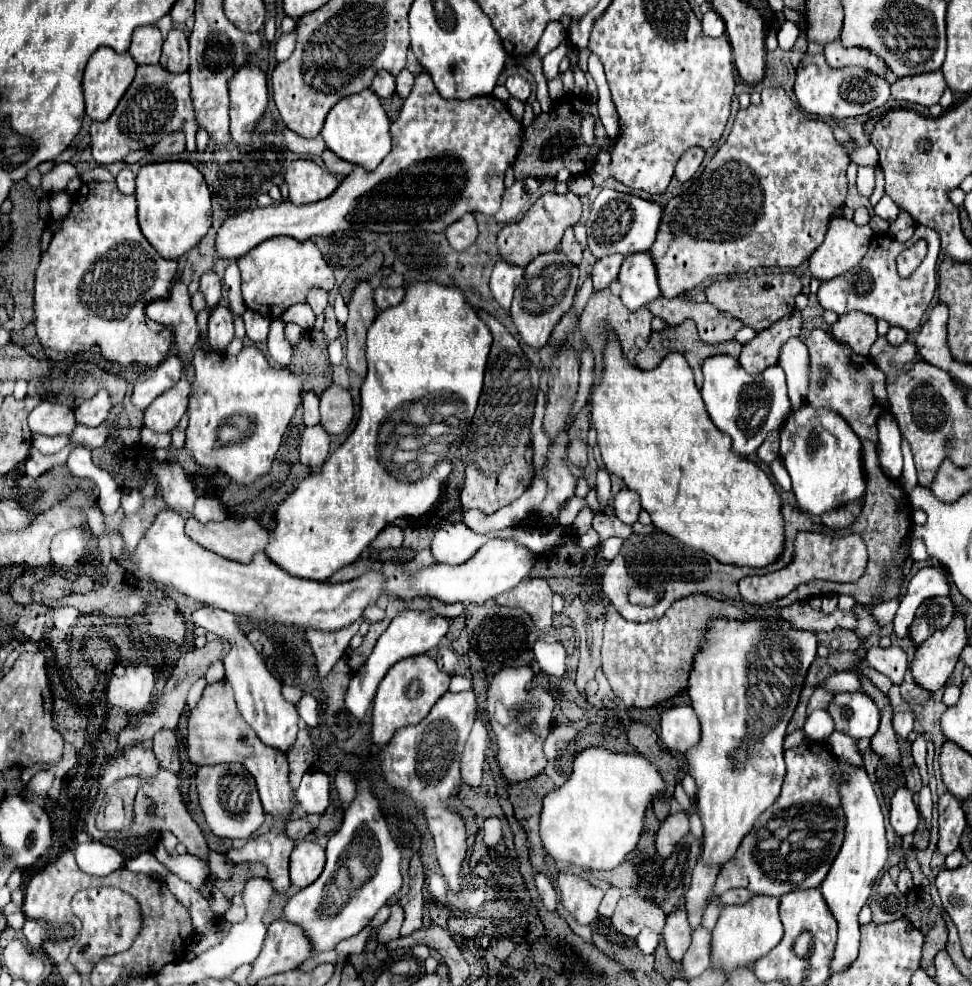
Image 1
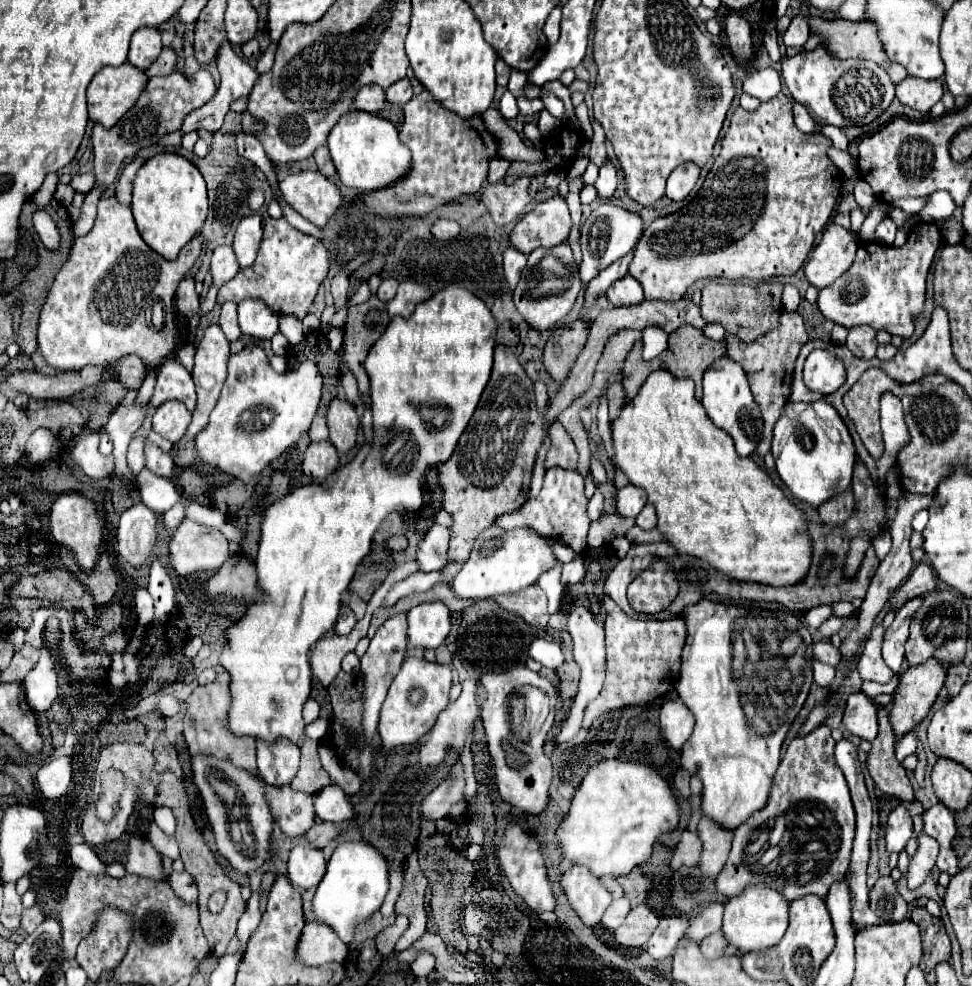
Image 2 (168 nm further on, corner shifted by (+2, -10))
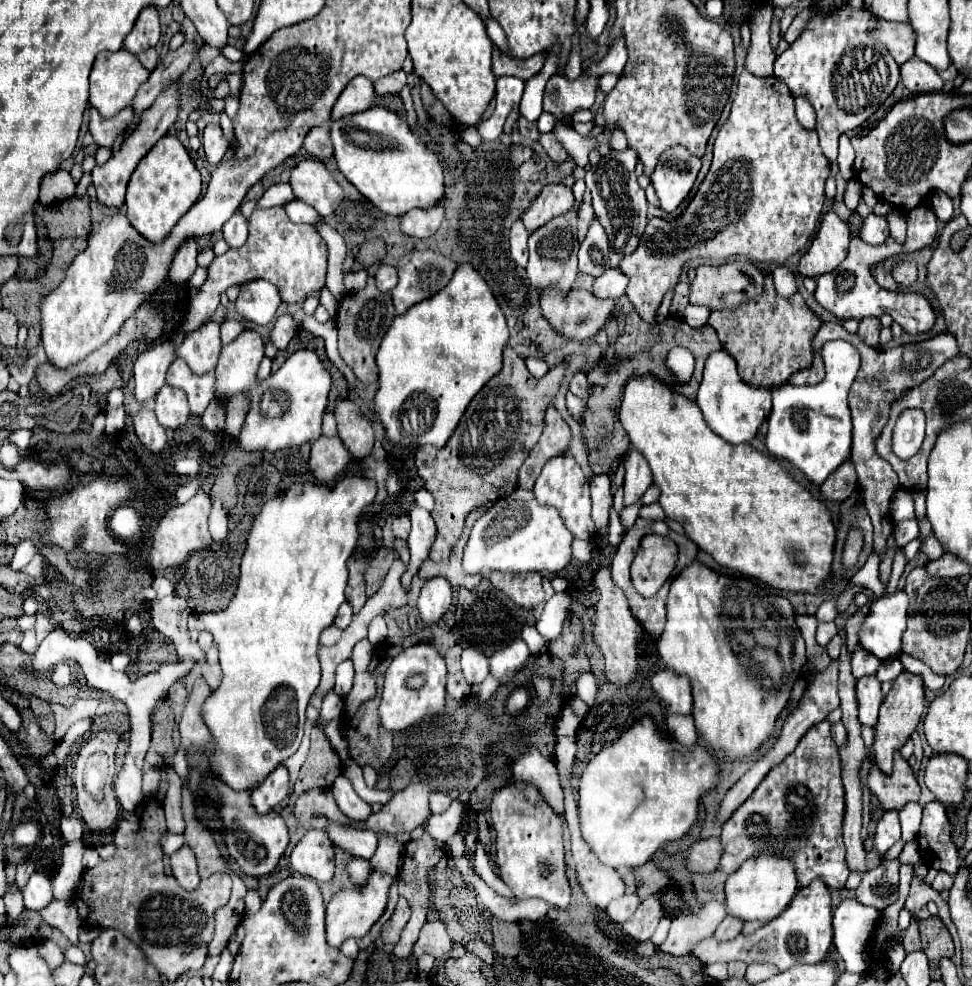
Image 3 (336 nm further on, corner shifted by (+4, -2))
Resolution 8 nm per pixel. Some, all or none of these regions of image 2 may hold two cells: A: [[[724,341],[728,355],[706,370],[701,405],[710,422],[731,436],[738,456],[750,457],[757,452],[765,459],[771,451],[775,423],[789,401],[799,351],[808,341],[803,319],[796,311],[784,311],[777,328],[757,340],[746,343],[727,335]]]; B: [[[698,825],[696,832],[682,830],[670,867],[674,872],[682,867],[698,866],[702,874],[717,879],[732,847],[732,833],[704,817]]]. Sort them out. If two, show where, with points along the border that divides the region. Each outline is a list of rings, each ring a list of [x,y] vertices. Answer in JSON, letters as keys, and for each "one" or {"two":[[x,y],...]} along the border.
{"A":{"two":[[727,357],[731,357],[743,370],[752,398],[760,409],[763,429],[756,451]]},"B":{"two":[[696,832],[701,842],[698,865]]}}

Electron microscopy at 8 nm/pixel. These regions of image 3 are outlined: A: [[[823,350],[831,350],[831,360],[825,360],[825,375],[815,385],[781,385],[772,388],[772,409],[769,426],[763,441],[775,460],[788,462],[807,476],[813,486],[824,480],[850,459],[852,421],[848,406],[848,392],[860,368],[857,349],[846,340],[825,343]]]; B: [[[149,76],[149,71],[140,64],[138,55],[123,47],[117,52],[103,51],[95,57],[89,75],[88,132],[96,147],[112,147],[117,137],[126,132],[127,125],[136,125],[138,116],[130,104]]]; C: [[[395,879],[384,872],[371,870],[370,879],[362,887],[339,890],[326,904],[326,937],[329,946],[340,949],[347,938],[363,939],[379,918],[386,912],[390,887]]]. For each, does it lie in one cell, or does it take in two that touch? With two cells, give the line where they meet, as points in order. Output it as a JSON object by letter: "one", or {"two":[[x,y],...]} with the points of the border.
{"A":"one","B":{"two":[[89,106],[93,106],[104,117],[110,117],[121,108],[129,106]]},"C":"one"}

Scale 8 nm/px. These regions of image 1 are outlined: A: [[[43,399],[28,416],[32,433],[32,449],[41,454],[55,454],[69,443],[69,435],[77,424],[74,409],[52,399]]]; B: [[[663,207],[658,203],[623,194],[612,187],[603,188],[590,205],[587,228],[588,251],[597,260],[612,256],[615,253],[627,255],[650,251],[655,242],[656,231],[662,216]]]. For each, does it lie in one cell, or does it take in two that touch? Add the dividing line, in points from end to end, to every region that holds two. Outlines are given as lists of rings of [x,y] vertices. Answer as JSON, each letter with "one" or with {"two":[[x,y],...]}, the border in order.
{"A":{"two":[[32,433],[42,433],[45,435],[66,433],[68,435]]},"B":"one"}

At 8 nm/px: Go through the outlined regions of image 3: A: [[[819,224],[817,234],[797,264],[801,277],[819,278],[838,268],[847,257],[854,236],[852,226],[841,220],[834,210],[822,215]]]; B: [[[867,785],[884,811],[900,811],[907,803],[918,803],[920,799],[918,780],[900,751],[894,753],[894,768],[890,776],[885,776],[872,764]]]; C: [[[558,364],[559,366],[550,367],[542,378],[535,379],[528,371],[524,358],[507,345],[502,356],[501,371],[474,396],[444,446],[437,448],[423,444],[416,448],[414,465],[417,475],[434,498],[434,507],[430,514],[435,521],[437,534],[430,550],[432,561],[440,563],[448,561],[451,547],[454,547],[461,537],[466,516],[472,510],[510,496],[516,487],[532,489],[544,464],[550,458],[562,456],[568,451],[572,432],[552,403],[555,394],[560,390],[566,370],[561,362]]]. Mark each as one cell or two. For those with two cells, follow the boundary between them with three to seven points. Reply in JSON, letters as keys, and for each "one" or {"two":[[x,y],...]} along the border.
{"A":"one","B":"one","C":{"two":[[551,402],[546,407],[543,415],[540,436],[518,468],[518,486]]}}

